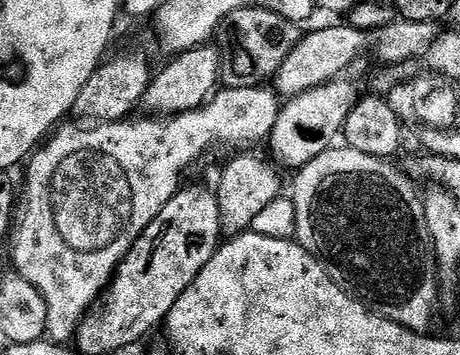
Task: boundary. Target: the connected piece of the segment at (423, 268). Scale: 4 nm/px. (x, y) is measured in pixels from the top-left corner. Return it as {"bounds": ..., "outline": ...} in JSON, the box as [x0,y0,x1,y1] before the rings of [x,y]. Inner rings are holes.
{"bounds":[289,146,441,333],"outline":[[[332,146],[326,148],[321,154],[317,154],[317,158],[313,158],[313,162],[309,162],[305,167],[294,173],[295,189],[289,192],[289,199],[295,203],[295,209],[297,210],[297,226],[295,227],[294,239],[305,250],[309,250],[309,254],[313,254],[313,258],[317,258],[321,262],[321,266],[325,266],[329,278],[333,278],[333,282],[337,286],[341,286],[345,291],[351,293],[356,300],[363,301],[368,308],[378,312],[379,315],[389,318],[409,330],[426,333],[430,329],[427,327],[435,320],[435,311],[439,308],[441,281],[438,271],[432,267],[433,241],[425,222],[421,192],[415,189],[418,188],[416,181],[409,179],[403,173],[402,167],[395,165],[394,168],[393,165],[394,163],[391,160],[373,158],[373,154],[361,154],[361,150],[353,150],[346,146]]]}

